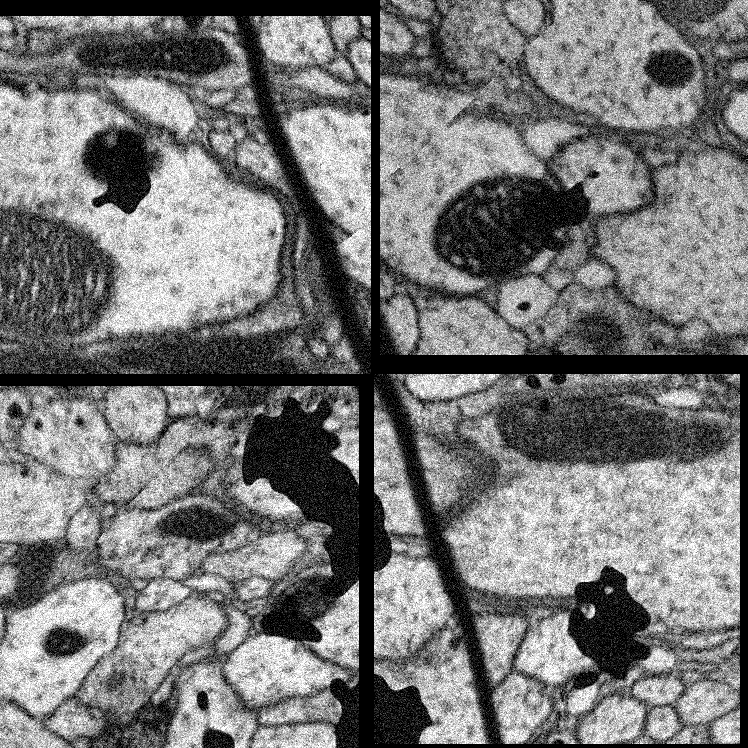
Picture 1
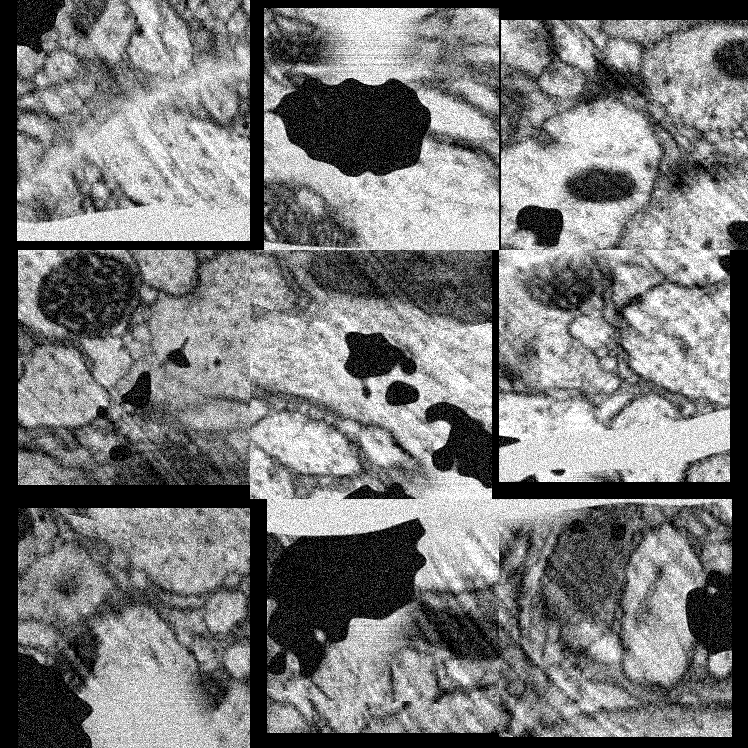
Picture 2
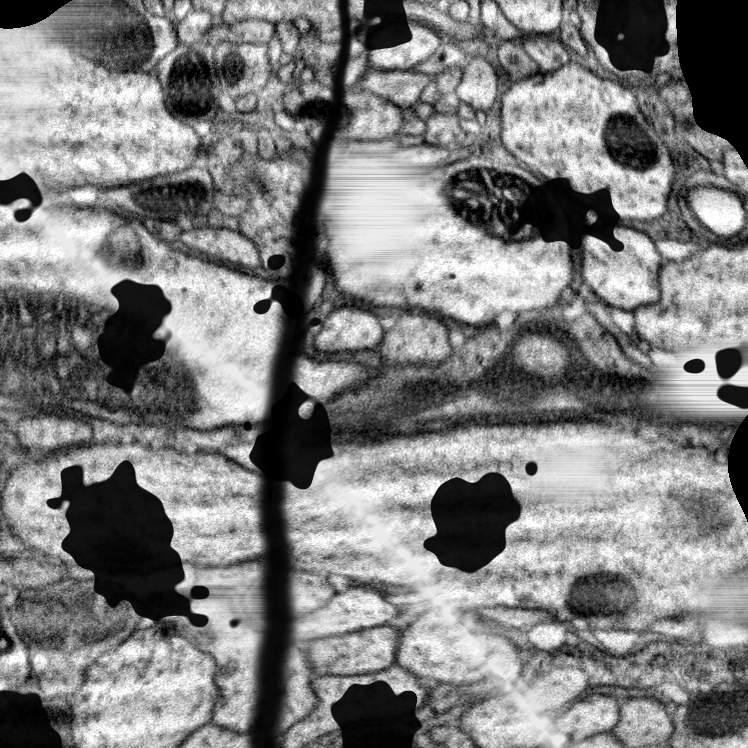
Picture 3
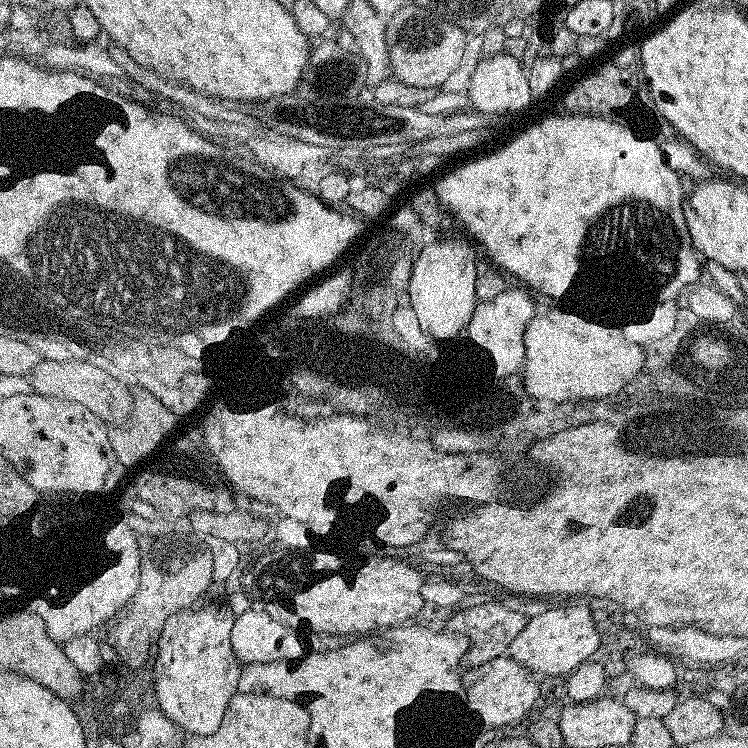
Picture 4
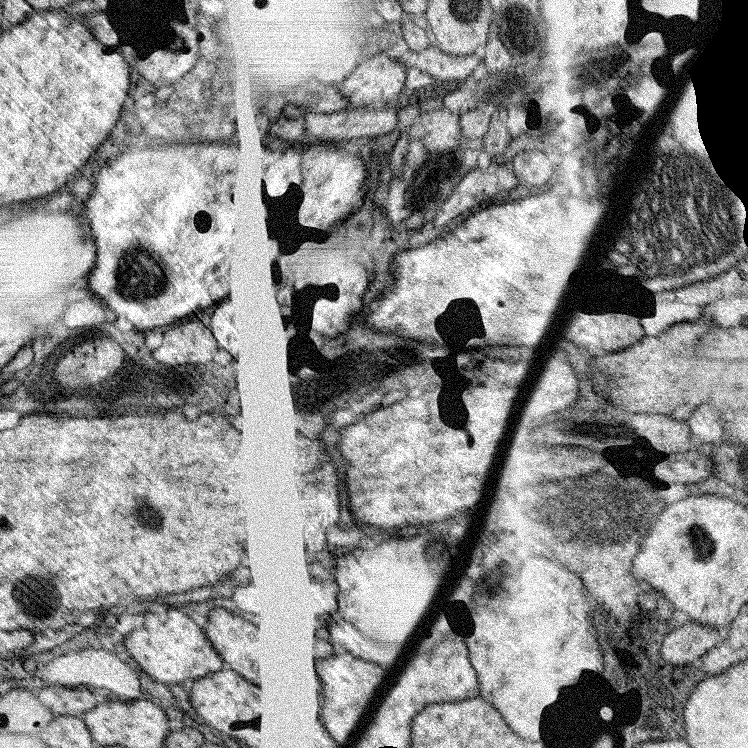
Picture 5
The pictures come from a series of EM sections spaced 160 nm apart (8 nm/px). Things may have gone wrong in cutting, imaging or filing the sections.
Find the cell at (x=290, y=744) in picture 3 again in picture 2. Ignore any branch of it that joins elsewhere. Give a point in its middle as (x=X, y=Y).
(x=255, y=481)

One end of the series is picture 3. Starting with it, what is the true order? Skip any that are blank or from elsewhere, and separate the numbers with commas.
3, 5, 4, 1, 2

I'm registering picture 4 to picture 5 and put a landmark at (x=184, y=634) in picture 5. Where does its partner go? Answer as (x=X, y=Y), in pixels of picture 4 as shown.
(x=526, y=630)

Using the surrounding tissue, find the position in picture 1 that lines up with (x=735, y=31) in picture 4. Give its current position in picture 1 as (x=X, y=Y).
(x=624, y=9)

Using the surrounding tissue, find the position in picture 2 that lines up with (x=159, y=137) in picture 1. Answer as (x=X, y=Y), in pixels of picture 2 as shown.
(x=435, y=138)

